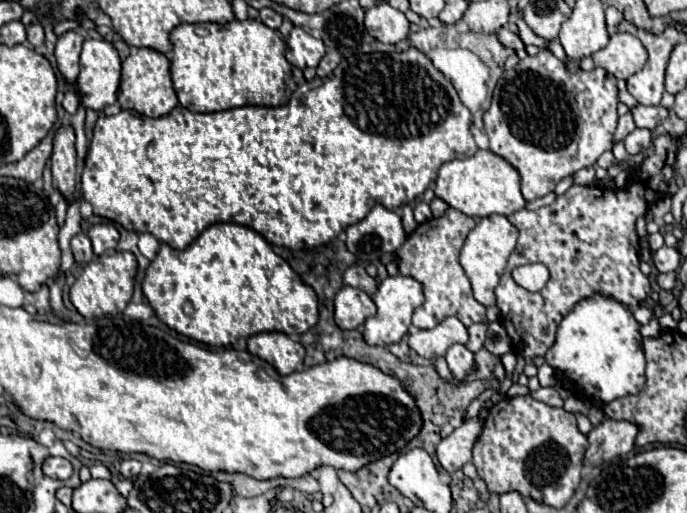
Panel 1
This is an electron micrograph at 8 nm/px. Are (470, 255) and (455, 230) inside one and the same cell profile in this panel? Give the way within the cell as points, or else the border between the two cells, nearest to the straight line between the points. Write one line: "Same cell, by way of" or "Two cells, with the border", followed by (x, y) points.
Two cells, with the border (477, 219), (476, 226), (468, 233), (459, 256), (460, 265), (466, 272), (466, 277), (470, 280), (474, 295)

